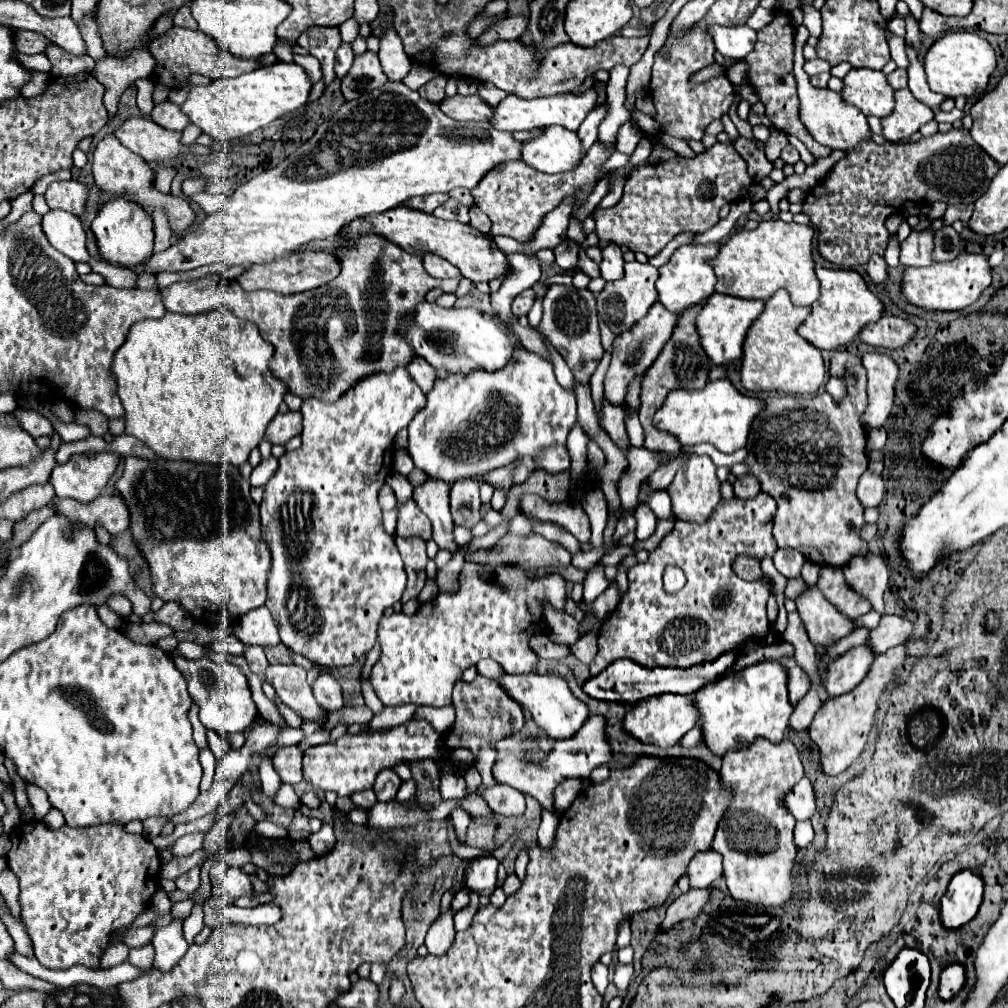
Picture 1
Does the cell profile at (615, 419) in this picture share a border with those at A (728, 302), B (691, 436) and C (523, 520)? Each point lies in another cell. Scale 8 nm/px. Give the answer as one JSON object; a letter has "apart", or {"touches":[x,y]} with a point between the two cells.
{"A":"apart","B":"apart","C":"apart"}

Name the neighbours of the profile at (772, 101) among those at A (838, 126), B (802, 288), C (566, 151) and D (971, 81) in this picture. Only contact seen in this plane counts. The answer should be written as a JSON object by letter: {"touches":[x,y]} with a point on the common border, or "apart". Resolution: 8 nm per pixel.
{"A":{"touches":[799,100]},"B":"apart","C":"apart","D":"apart"}

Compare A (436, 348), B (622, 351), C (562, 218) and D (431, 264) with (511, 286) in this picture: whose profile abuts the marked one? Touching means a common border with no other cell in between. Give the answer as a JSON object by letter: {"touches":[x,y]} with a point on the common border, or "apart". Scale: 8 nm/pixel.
{"A":{"touches":[502,324]},"B":"apart","C":{"touches":[520,252]},"D":"apart"}

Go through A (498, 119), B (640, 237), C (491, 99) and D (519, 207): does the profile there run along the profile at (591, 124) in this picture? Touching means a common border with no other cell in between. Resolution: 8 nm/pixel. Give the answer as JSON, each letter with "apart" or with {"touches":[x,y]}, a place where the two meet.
{"A":{"touches":[583,119]},"B":"apart","C":"apart","D":{"touches":[589,148]}}

